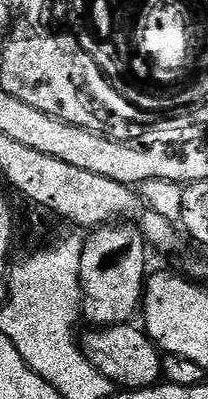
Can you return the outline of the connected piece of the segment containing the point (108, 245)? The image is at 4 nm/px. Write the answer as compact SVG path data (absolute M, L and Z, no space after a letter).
M118 220L113 224L100 226L85 235L80 252L80 288L82 289L82 318L90 321L94 328L104 326L124 326L131 321L130 318L139 313L142 304L142 295L146 288L148 269L146 270L146 250L148 243L146 237L137 225L126 220Z

